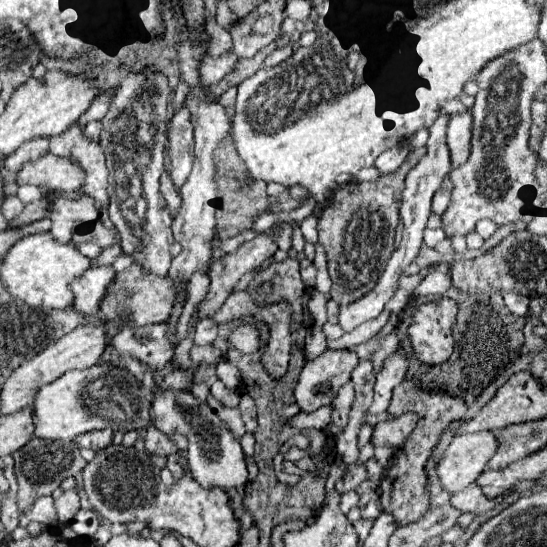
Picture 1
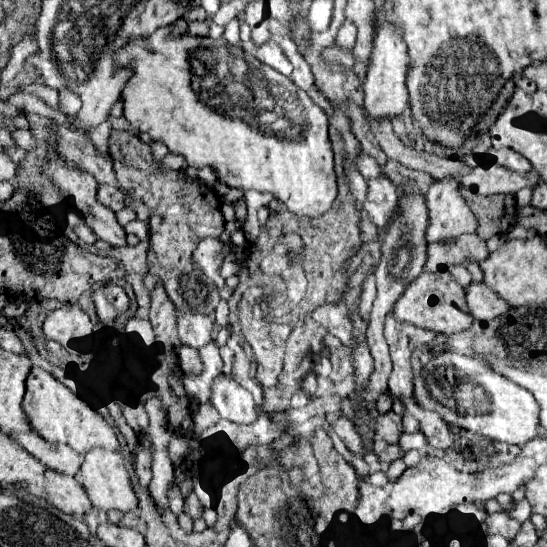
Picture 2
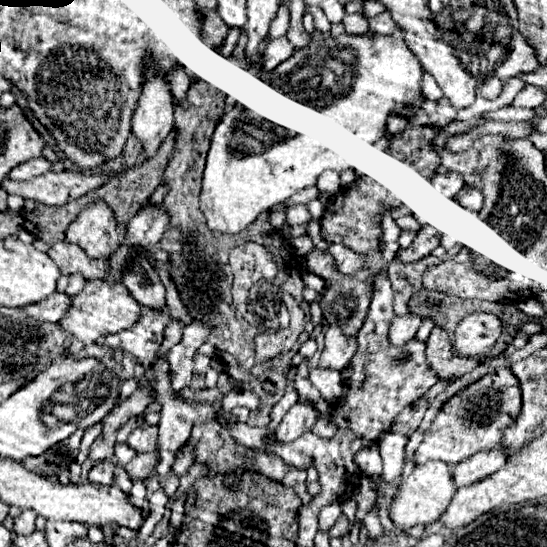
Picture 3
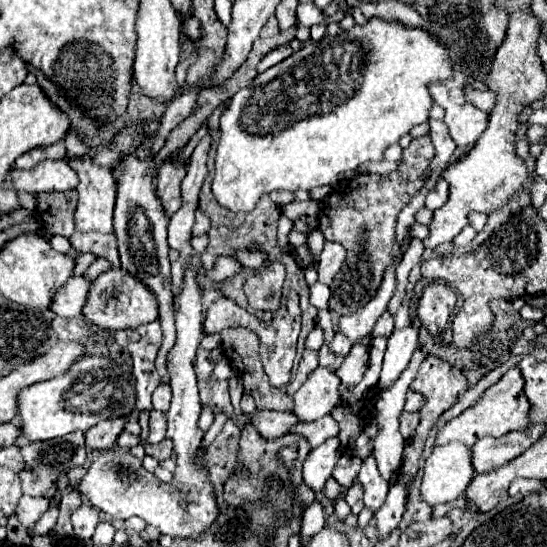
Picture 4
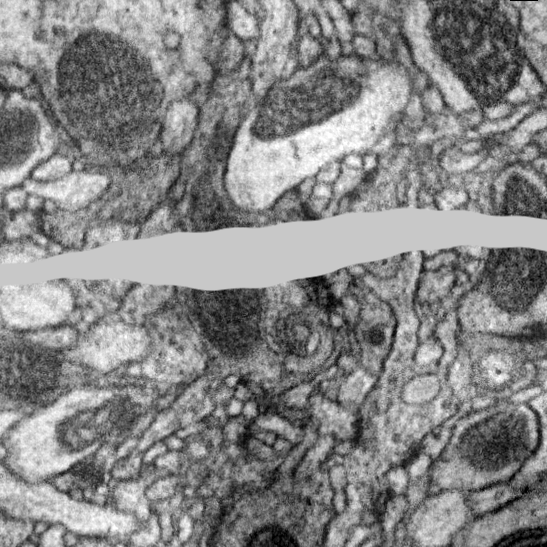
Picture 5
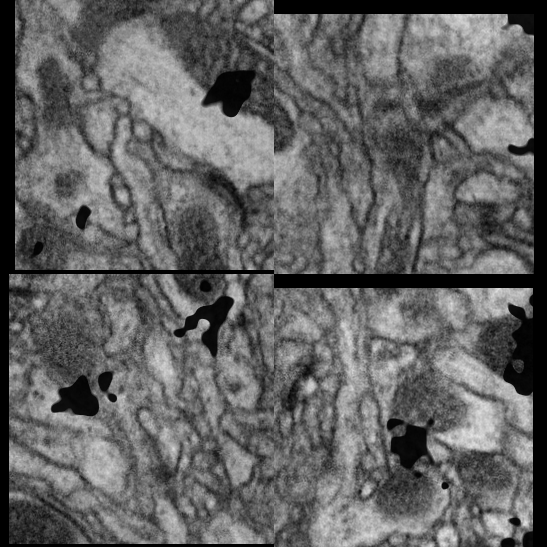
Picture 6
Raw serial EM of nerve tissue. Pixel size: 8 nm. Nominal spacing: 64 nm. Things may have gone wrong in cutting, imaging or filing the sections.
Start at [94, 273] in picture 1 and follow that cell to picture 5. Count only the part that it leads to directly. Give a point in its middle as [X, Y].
[55, 339]

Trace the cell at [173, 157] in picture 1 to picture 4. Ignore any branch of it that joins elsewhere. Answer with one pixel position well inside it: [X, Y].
[168, 182]

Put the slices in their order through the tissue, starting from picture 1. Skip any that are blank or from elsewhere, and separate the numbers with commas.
1, 6, 4, 2, 3, 5

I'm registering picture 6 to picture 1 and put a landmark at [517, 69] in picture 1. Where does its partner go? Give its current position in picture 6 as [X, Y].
[44, 65]

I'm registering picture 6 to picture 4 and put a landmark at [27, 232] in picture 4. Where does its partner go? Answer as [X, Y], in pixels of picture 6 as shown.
[506, 246]

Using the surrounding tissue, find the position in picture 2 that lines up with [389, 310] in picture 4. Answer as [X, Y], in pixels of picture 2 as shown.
[157, 310]

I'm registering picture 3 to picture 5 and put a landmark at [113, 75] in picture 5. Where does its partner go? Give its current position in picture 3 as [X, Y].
[88, 84]

